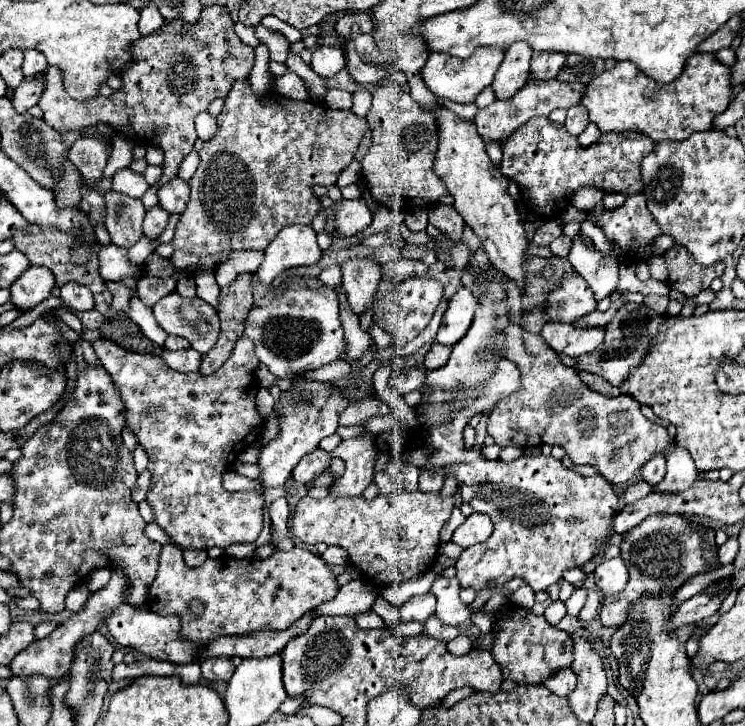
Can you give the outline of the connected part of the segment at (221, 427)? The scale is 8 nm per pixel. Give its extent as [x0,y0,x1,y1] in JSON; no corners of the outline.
[92,337,264,551]

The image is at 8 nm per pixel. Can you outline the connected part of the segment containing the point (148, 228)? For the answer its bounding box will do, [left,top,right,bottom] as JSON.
[142,205,170,237]

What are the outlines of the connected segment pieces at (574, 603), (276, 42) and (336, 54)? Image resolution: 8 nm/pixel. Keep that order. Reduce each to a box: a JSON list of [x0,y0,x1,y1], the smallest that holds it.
[[566,588,587,617],[254,25,290,63],[310,45,346,77]]

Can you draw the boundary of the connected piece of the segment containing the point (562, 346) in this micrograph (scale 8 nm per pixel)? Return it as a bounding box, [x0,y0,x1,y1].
[540,321,604,357]

